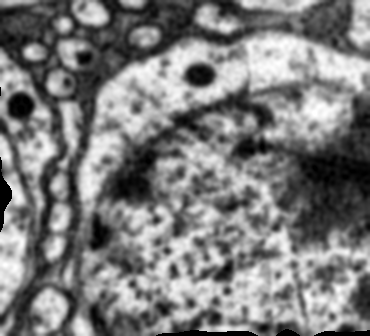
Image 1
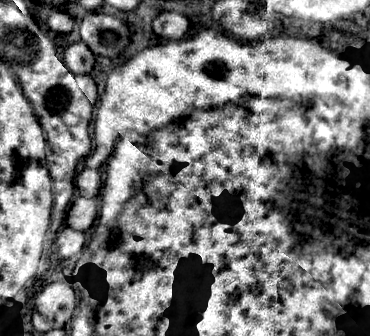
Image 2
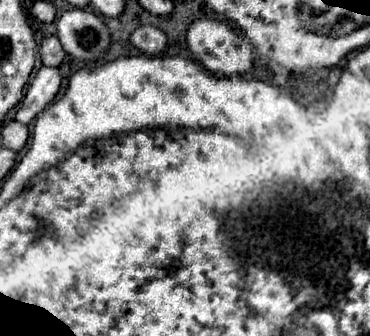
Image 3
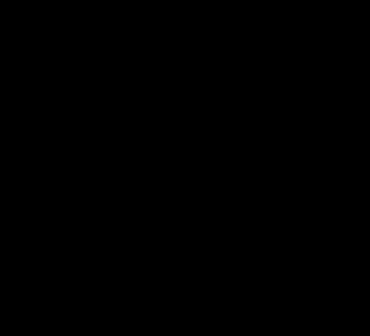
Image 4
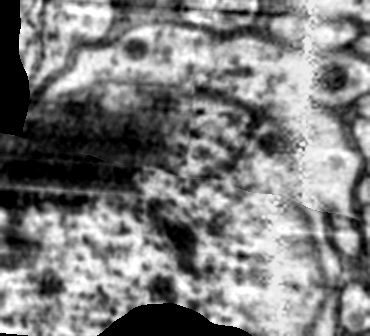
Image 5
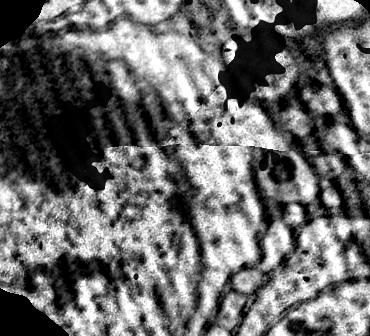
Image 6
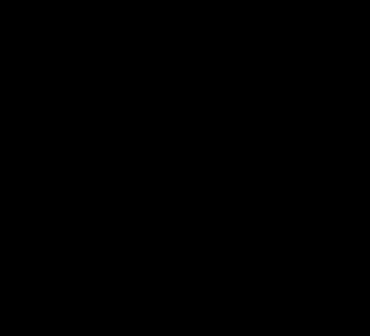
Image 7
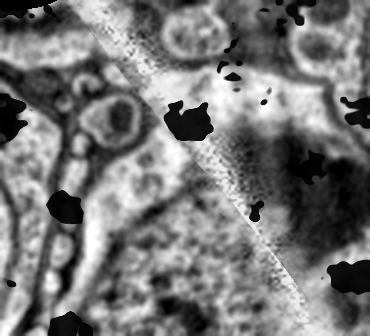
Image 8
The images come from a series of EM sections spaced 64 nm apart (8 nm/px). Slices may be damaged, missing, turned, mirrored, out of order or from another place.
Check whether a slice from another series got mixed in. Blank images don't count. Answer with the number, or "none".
none

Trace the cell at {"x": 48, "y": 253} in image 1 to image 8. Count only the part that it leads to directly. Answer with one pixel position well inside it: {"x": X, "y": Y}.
{"x": 54, "y": 281}

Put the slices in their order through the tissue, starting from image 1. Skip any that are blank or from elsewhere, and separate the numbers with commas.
1, 2, 3, 5, 6, 8

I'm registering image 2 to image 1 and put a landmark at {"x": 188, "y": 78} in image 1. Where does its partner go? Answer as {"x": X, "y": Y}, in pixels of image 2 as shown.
{"x": 203, "y": 71}

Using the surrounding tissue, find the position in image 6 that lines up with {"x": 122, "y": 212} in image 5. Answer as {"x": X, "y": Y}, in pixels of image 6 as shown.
{"x": 38, "y": 203}

